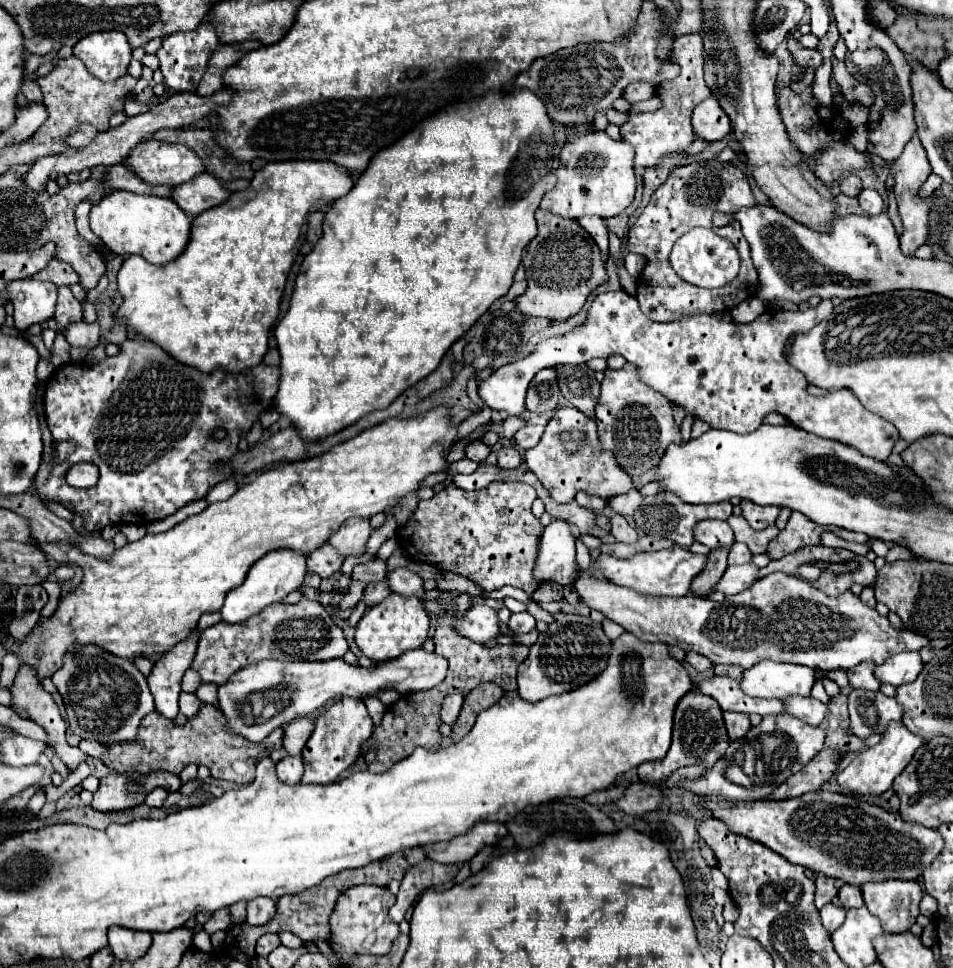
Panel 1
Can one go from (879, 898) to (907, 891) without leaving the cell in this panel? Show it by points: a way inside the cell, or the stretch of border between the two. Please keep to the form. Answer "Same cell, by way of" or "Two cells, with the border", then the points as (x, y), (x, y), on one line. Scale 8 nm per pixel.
Same cell, by way of (892, 891)

